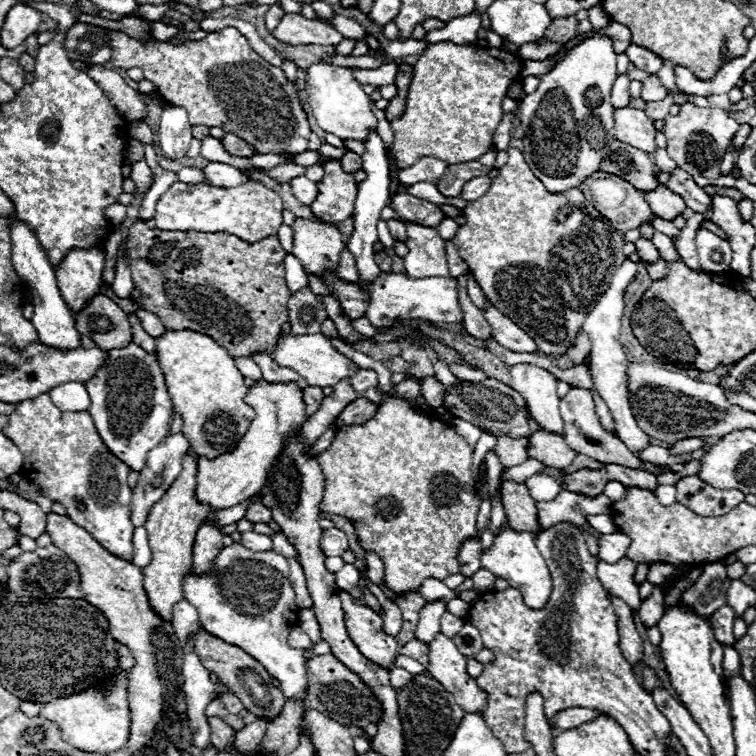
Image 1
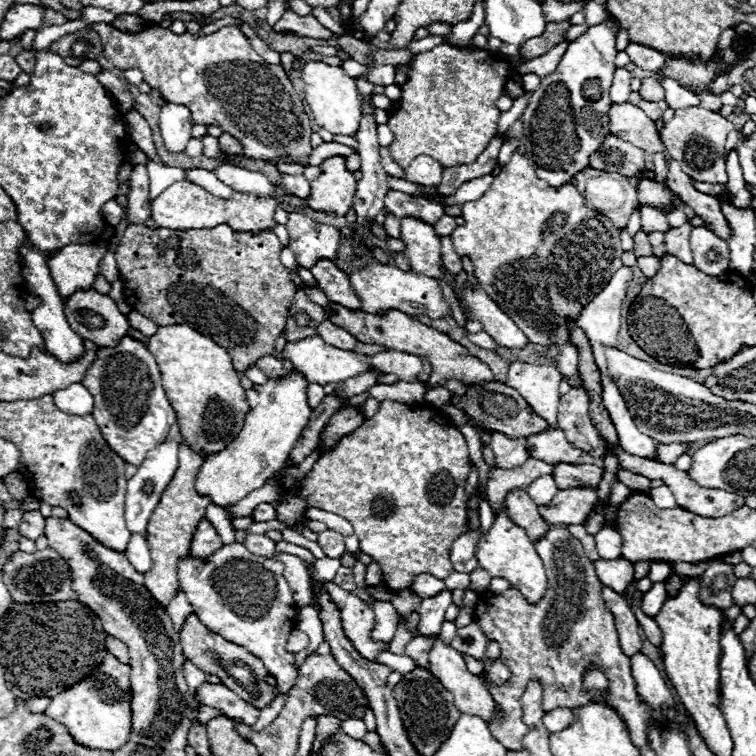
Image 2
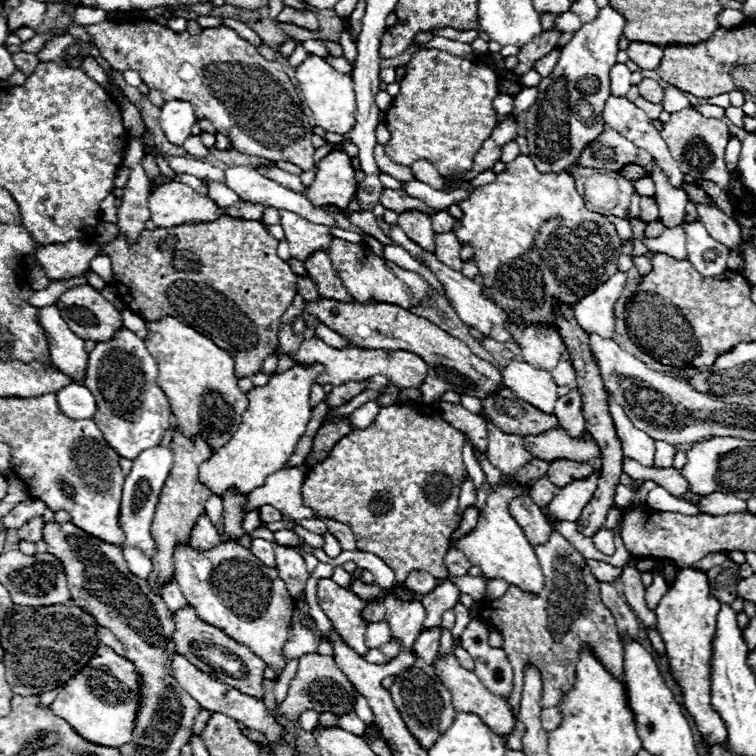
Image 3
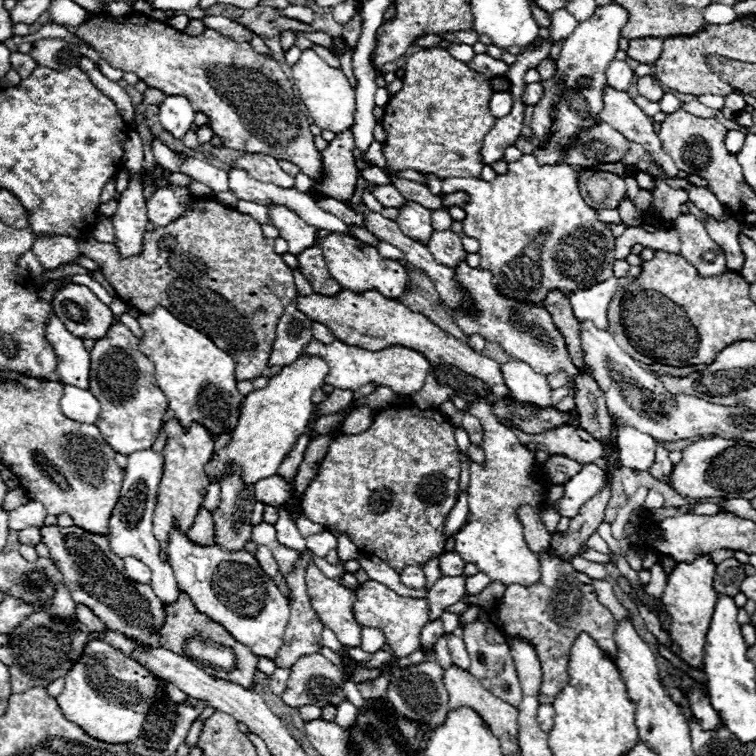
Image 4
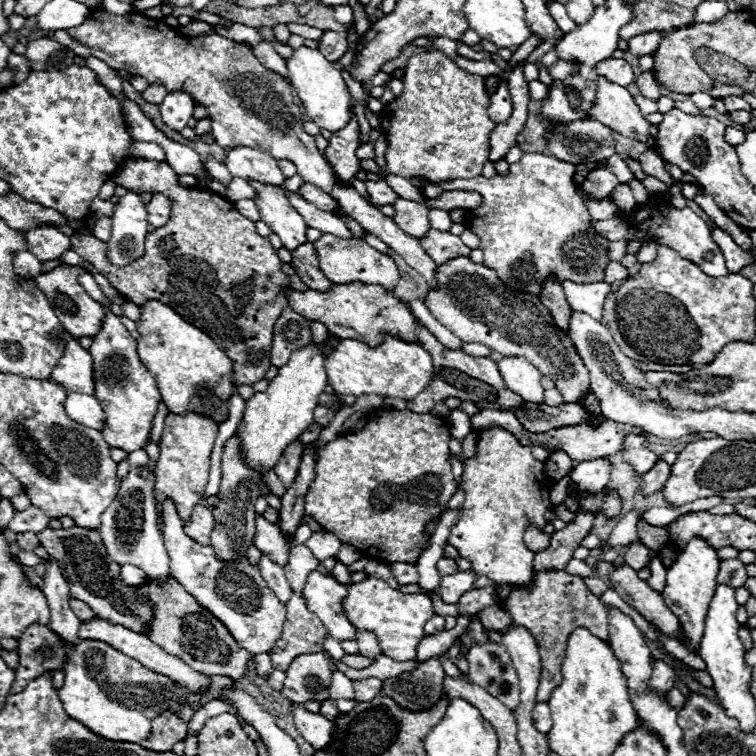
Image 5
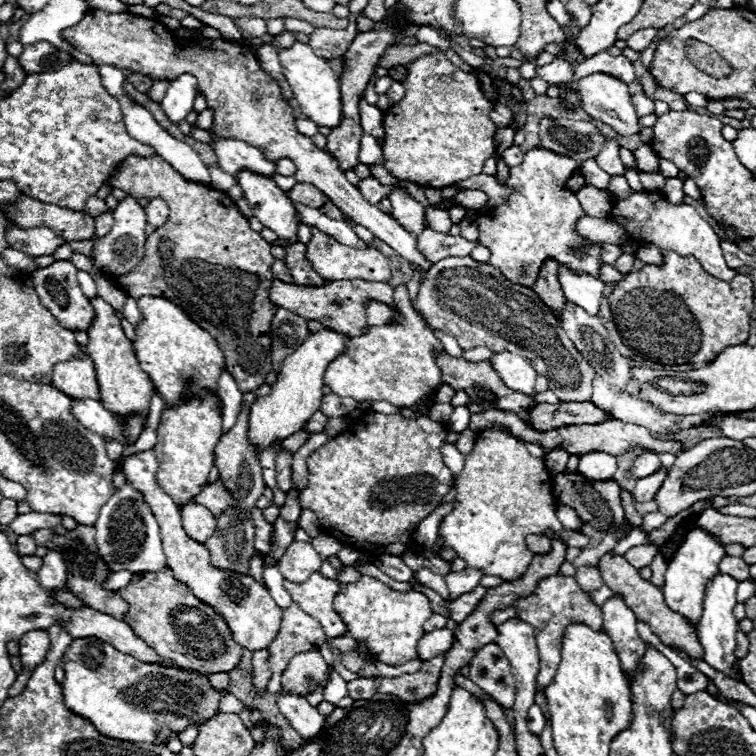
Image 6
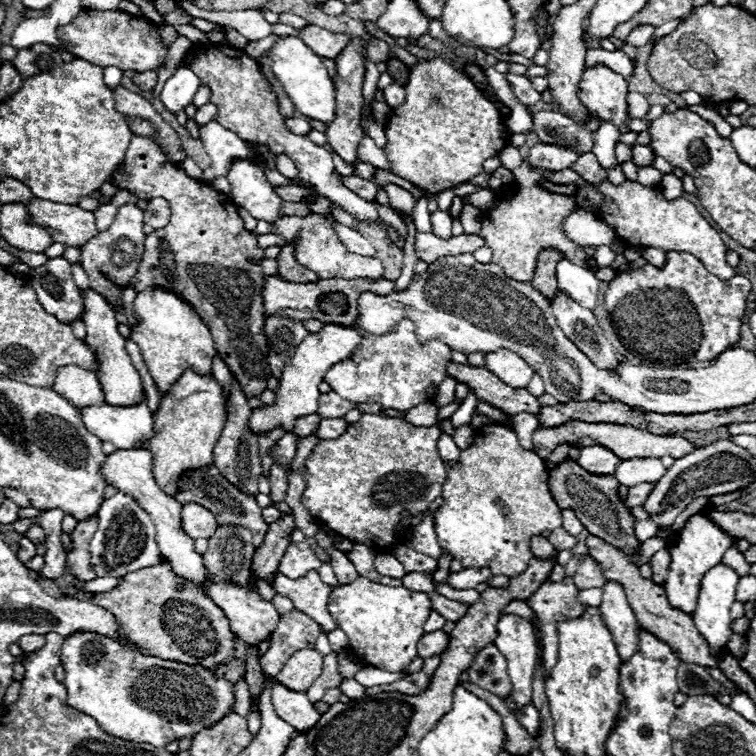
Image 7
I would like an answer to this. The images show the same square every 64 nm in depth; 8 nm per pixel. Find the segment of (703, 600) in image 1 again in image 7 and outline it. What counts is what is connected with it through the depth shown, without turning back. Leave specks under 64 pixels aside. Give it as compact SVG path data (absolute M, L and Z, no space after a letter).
M732 538L732 546L730 546L728 552L724 554L722 564L732 566L732 568L738 572L738 576L746 576L746 574L750 574L750 564L744 560L744 554L738 550L736 544L738 544L738 538Z

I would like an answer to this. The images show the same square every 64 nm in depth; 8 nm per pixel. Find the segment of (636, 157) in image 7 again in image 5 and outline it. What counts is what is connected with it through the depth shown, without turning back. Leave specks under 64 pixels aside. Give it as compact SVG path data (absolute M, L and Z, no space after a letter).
M646 148L646 150L638 156L638 160L640 160L640 166L642 166L644 174L662 180L666 186L670 186L670 184L676 182L676 180L664 170L664 160L662 160L652 148Z

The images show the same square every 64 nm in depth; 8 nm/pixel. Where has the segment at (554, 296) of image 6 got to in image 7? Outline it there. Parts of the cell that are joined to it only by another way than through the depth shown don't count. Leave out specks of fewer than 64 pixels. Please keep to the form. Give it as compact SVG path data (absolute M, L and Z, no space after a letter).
M544 248L536 260L536 272L532 278L532 286L542 292L546 298L552 298L558 284L556 284L556 264L560 262L562 252L556 248Z

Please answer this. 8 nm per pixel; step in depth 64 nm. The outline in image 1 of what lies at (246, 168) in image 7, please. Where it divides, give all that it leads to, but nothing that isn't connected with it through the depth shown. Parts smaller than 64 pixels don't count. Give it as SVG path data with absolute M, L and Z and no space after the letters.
M296 218L292 224L294 246L292 254L300 260L308 274L320 276L324 270L338 270L342 250L342 234L336 226Z

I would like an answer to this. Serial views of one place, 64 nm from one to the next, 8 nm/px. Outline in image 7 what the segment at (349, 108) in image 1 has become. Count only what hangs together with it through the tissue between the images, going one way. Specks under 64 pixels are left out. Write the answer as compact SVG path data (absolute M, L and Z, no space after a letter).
M284 36L280 38L272 48L268 48L272 70L280 86L284 88L286 96L292 100L298 112L302 112L308 118L320 120L320 122L332 122L334 120L334 82L330 80L322 58L312 52L300 38L296 36Z

